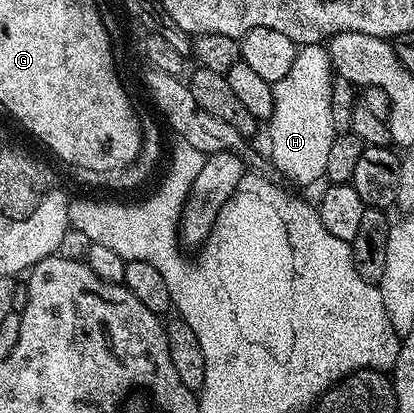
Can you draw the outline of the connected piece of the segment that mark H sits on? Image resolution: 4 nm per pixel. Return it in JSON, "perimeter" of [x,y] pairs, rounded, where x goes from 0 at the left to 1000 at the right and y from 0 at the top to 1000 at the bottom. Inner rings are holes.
{"perimeter":[[[746,107],[725,114],[713,131],[708,162],[679,199],[659,206],[659,276],[650,293],[655,308],[655,387],[664,407],[686,426],[686,438],[705,436],[713,446],[761,446],[787,429],[785,392],[795,385],[795,354],[804,354],[809,298],[804,295],[804,162],[787,114]]]}

